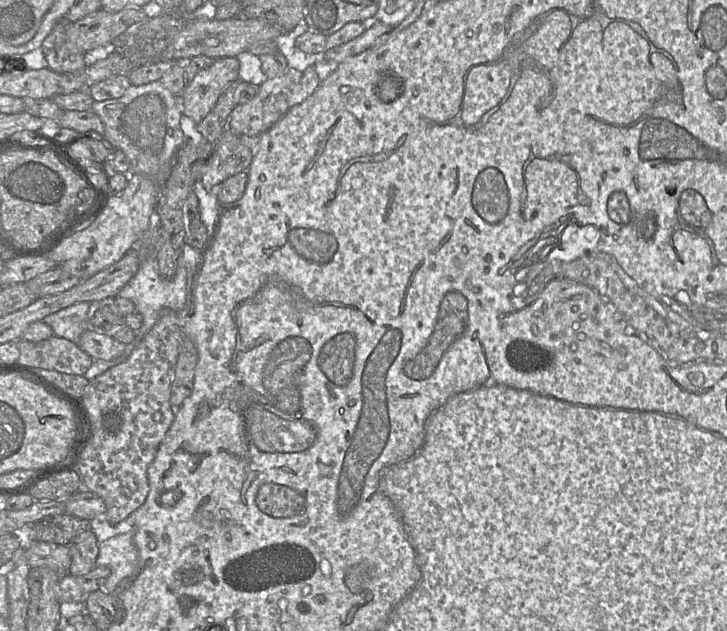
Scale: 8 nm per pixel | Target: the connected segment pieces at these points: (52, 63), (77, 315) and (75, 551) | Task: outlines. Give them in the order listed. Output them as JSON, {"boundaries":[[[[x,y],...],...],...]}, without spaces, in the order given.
{"boundaries":[[[[66,18],[61,19],[47,35],[41,45],[48,68],[65,74],[83,71],[86,67],[84,53],[75,48],[67,39],[67,27],[70,23]]],[[[80,302],[59,310],[53,314],[46,316],[43,321],[48,324],[53,333],[59,337],[65,338],[77,345],[79,345],[79,339],[83,332],[89,328],[89,320],[88,320],[88,309],[89,302]]],[[[91,529],[79,533],[68,545],[71,555],[69,574],[81,576],[90,572],[99,554],[99,543]]]]}

